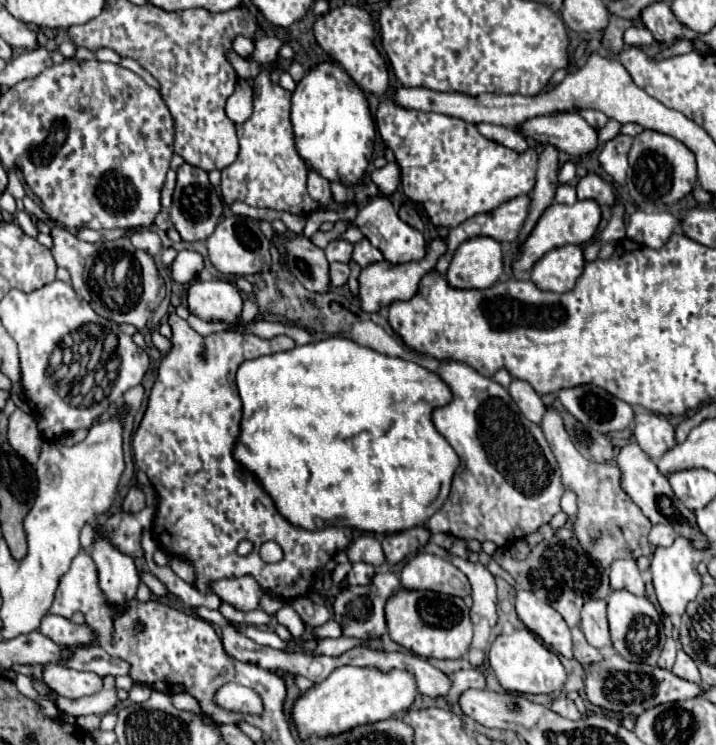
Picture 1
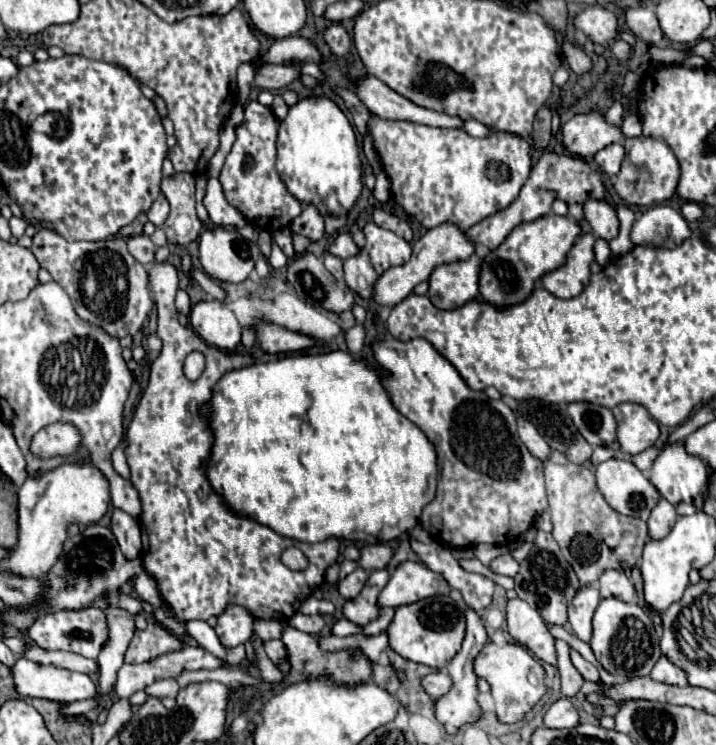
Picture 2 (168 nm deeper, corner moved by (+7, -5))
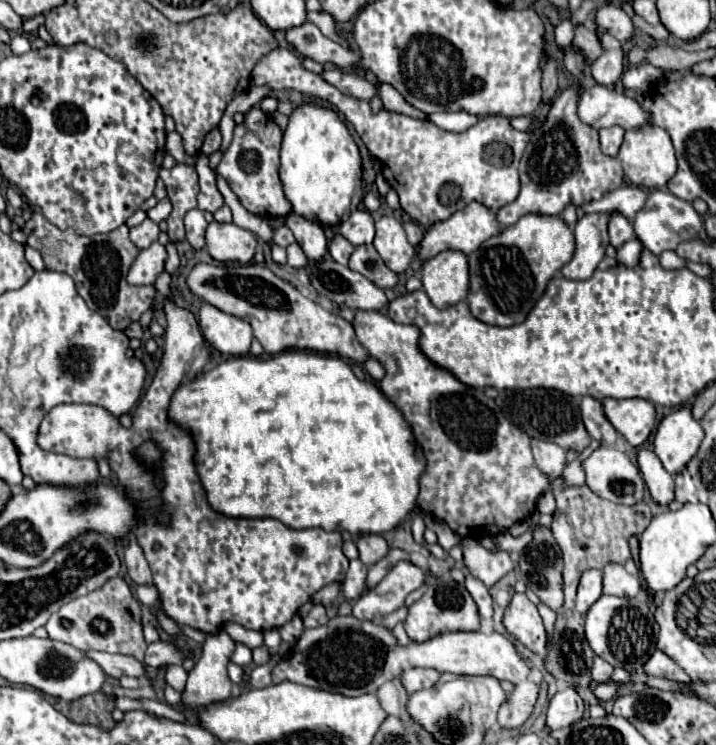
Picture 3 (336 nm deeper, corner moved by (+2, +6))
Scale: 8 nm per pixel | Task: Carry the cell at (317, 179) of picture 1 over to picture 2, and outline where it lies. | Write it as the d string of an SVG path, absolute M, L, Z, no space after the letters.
M305 206L305 210L291 222L289 230L317 242L323 238L323 216L313 206Z

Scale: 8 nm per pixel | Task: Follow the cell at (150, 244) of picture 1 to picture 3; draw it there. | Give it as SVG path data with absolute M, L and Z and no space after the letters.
M144 219L144 223L140 223L138 227L130 229L130 241L138 249L148 249L154 241L158 241L158 235L160 235L158 223L154 223L150 219Z

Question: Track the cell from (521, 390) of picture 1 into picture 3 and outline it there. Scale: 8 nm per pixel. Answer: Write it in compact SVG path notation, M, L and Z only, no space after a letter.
M532 437L532 453L540 471L550 479L562 475L566 465L566 451L560 445L554 445L552 441L538 441L536 437Z

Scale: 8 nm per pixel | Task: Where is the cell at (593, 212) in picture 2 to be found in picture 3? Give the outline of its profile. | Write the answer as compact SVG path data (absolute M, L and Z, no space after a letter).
M618 211L610 213L610 221L608 221L608 235L610 235L610 243L614 247L620 247L622 243L630 241L634 237L634 229L632 223Z

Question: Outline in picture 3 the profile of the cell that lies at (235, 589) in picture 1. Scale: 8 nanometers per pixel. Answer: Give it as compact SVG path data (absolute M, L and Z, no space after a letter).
M220 629L214 637L210 637L210 635L206 637L202 657L196 663L196 667L188 673L186 689L182 691L182 707L184 709L202 709L212 703L228 701L232 697L232 681L228 677L228 663L234 653L234 645L236 645L234 639L224 629Z

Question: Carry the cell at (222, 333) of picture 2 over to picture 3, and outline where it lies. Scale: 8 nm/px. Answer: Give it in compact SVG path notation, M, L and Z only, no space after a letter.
M204 303L198 313L198 325L206 341L224 355L246 355L250 351L252 327L248 321L222 313L218 307Z

